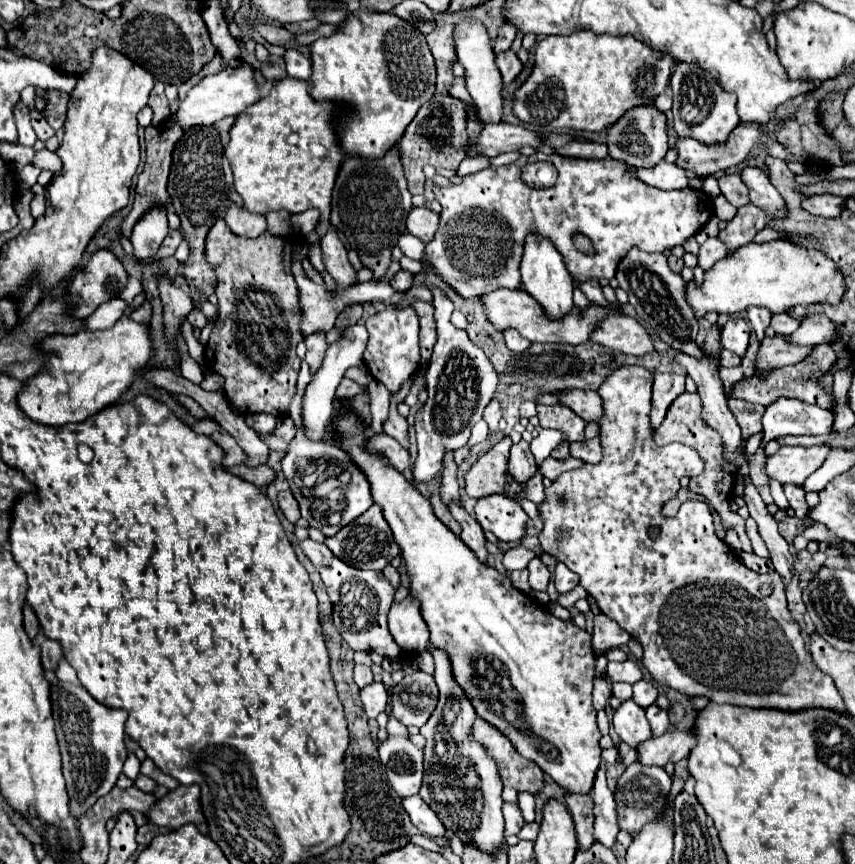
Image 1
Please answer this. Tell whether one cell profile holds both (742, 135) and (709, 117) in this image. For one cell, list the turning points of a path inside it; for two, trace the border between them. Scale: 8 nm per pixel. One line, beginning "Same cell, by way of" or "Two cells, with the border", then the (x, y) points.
Two cells, with the border (679, 139), (693, 138), (693, 140), (697, 140), (697, 142), (708, 147), (726, 144), (731, 132), (740, 123)

